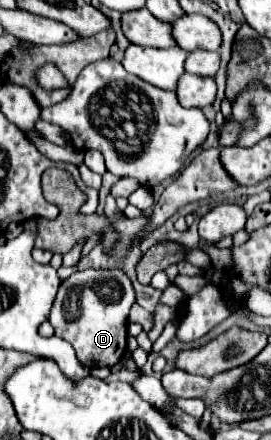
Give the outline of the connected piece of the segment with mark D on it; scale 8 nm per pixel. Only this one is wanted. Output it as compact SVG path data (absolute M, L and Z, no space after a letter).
M89 268L83 272L75 272L67 280L63 280L59 294L53 302L49 322L55 328L55 336L73 344L73 348L77 352L77 360L85 368L97 368L97 366L111 368L123 358L123 354L127 350L127 322L129 322L129 310L133 304L135 304L135 288L121 268L109 268L109 270Z

